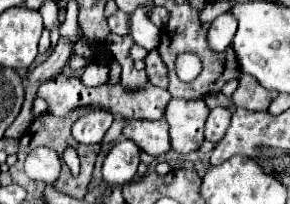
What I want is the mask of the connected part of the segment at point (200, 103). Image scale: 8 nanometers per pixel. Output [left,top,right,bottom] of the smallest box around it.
[164,99,210,153]

